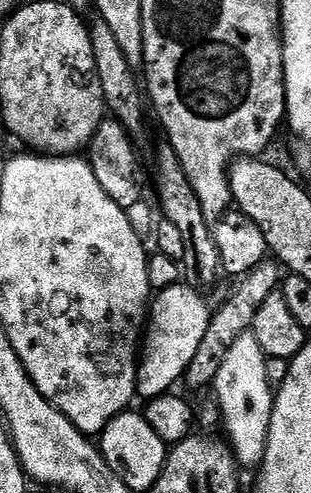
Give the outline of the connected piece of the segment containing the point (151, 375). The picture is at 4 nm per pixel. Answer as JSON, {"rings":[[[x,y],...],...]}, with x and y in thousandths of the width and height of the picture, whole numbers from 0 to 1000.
{"rings":[[[595,576],[527,584],[492,598],[476,623],[463,692],[450,702],[437,785],[447,809],[479,811],[550,797],[569,785],[559,781],[588,773],[598,751],[643,708],[643,690],[656,690],[656,673],[669,673],[682,621],[650,602],[640,590]]]}

